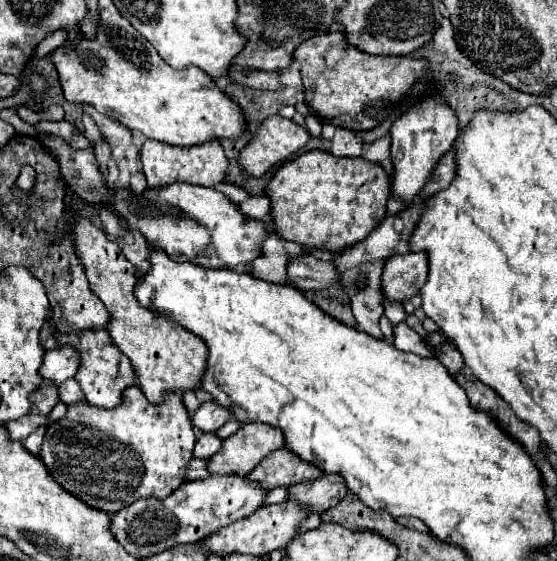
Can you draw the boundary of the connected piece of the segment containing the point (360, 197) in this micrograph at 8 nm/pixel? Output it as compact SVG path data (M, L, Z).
M308 151L292 161L286 161L266 187L266 195L272 199L272 217L276 233L288 241L296 241L306 249L344 251L362 241L388 213L386 203L390 199L390 177L380 163L364 157L336 157L328 151Z

